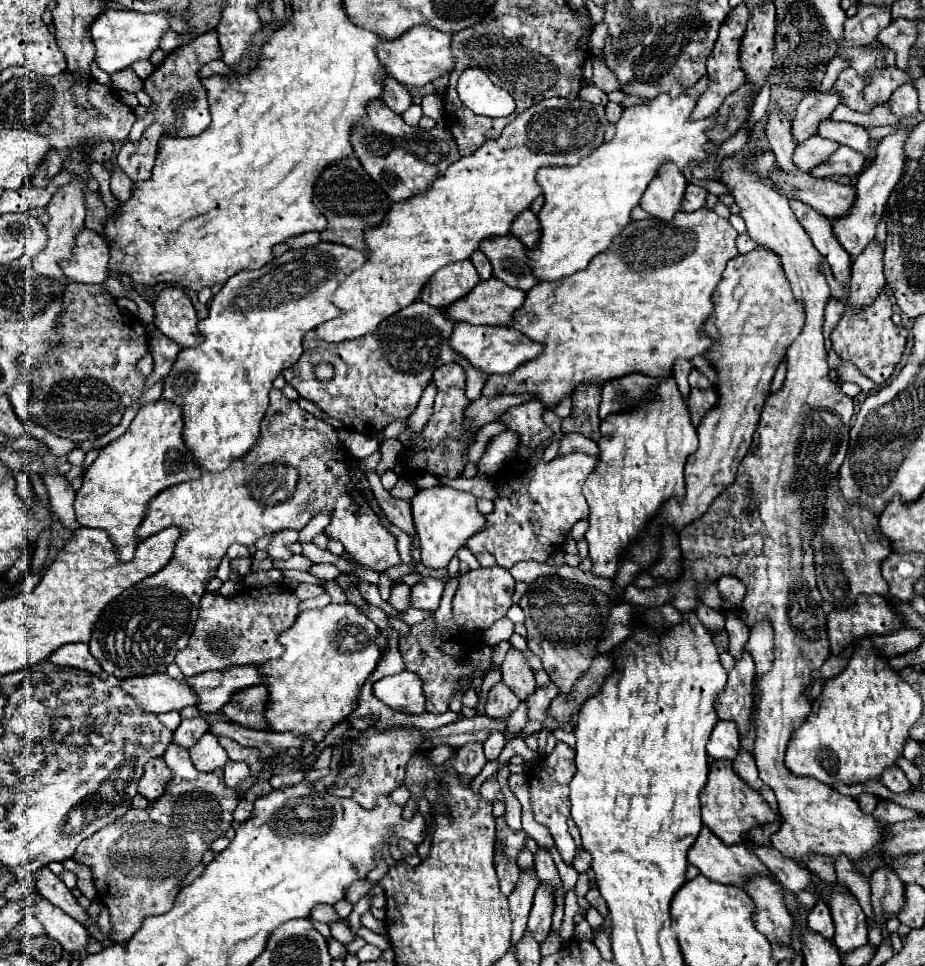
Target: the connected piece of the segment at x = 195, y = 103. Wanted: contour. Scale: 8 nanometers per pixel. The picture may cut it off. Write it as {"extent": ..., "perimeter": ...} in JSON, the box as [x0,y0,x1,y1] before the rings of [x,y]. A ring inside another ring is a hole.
{"extent":[144,30,222,136],"perimeter":[[[208,30],[200,34],[196,40],[192,40],[186,46],[176,48],[172,54],[166,56],[166,60],[144,80],[144,90],[152,98],[154,110],[154,122],[162,124],[164,130],[170,136],[198,136],[202,130],[210,124],[210,112],[208,112],[208,100],[206,90],[200,80],[200,68],[210,62],[222,58],[222,50],[218,46],[216,30]],[[190,98],[190,100],[188,100]],[[180,122],[180,128],[174,128]]]}

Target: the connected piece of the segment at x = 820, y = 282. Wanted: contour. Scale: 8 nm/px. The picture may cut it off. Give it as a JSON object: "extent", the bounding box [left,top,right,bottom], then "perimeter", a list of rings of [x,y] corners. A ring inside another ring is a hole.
{"extent":[622,160,892,878],"perimeter":[[[724,160],[720,164],[722,170],[722,182],[732,188],[732,196],[736,204],[742,208],[742,218],[748,226],[748,236],[754,242],[764,242],[768,248],[780,254],[784,272],[790,280],[792,292],[796,294],[796,300],[804,302],[806,308],[806,324],[800,332],[800,336],[788,346],[786,352],[786,366],[788,374],[784,380],[784,386],[780,392],[770,394],[768,402],[764,404],[760,424],[756,430],[756,442],[754,448],[742,458],[738,466],[738,474],[732,486],[724,488],[724,492],[710,504],[706,514],[680,532],[680,548],[682,548],[682,578],[678,584],[674,584],[670,590],[662,590],[662,586],[654,588],[638,588],[634,584],[628,584],[624,588],[622,600],[636,604],[636,606],[648,606],[658,608],[666,602],[670,602],[678,610],[694,610],[700,604],[698,588],[716,584],[718,578],[730,574],[738,578],[746,586],[746,596],[740,608],[740,618],[746,626],[756,626],[760,622],[770,622],[774,630],[774,662],[770,672],[754,678],[754,760],[760,770],[760,778],[764,784],[768,784],[778,800],[778,810],[782,814],[782,826],[776,834],[772,834],[772,846],[786,858],[794,862],[808,860],[810,854],[822,854],[836,860],[838,856],[846,854],[850,862],[854,864],[856,872],[870,878],[872,872],[880,866],[886,866],[890,870],[892,862],[884,856],[870,852],[886,842],[888,836],[888,824],[880,824],[872,814],[864,814],[858,806],[858,802],[850,796],[842,796],[834,788],[816,782],[814,778],[800,778],[794,776],[784,766],[784,752],[788,746],[788,740],[792,738],[792,730],[800,728],[806,716],[812,710],[812,700],[806,696],[814,676],[812,670],[820,668],[824,660],[830,656],[830,640],[828,640],[828,628],[826,628],[826,614],[822,610],[822,596],[816,586],[816,570],[814,570],[814,550],[812,550],[812,538],[816,536],[816,528],[824,524],[824,506],[822,498],[826,494],[828,484],[834,482],[840,464],[848,450],[848,434],[850,434],[850,420],[854,414],[852,398],[846,396],[830,378],[828,378],[828,364],[826,364],[826,348],[824,348],[824,336],[822,336],[822,324],[824,324],[824,306],[830,298],[830,286],[826,282],[824,272],[820,270],[824,258],[816,252],[812,246],[812,240],[792,214],[788,206],[788,198],[780,192],[766,186],[758,176],[750,174],[746,168],[732,160]]]}

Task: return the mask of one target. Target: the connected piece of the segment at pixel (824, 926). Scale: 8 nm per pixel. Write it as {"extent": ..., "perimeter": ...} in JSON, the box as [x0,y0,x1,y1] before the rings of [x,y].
{"extent":[808,904,834,940],"perimeter":[[[816,904],[810,914],[808,914],[808,926],[816,932],[820,932],[822,936],[828,936],[832,940],[834,936],[834,922],[830,916],[830,908],[826,904]]]}

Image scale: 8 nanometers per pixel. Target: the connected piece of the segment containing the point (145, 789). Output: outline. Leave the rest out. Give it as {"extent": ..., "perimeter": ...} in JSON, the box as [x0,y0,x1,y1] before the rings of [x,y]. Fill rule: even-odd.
{"extent":[138,758,172,802],"perimeter":[[[152,758],[148,762],[148,768],[144,770],[144,776],[138,782],[138,792],[152,802],[164,794],[170,778],[172,778],[172,770],[168,770],[168,766],[164,766],[164,760]]]}

